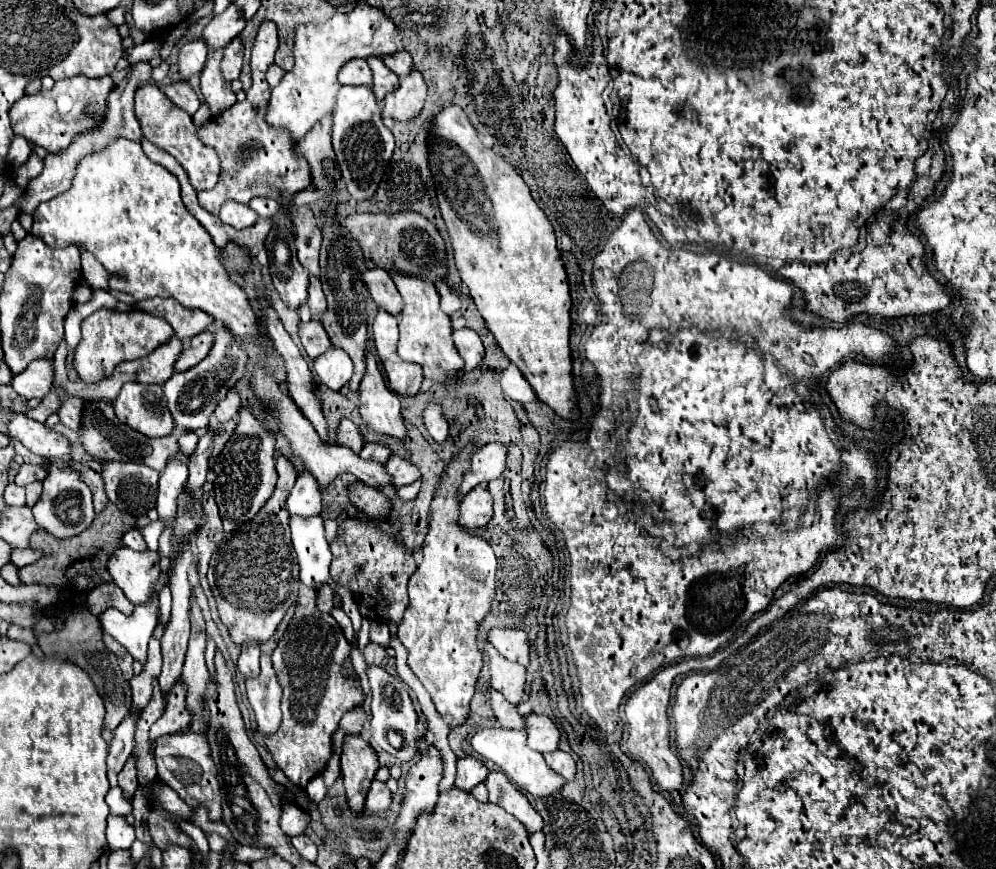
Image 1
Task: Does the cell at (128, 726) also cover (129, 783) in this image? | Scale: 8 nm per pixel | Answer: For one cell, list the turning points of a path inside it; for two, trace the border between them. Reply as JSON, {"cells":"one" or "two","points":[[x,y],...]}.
{"cells":"two","points":[[118,785],[118,775],[121,773],[123,766],[125,766],[125,764],[127,763],[127,760],[130,758],[130,755],[133,755]]}

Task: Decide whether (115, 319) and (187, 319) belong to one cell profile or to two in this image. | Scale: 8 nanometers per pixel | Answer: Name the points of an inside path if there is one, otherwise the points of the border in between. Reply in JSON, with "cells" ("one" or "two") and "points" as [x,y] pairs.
{"cells":"two","points":[[134,309],[146,312],[147,314],[152,314],[153,316],[158,316],[159,318],[164,318],[173,327],[174,335]]}

